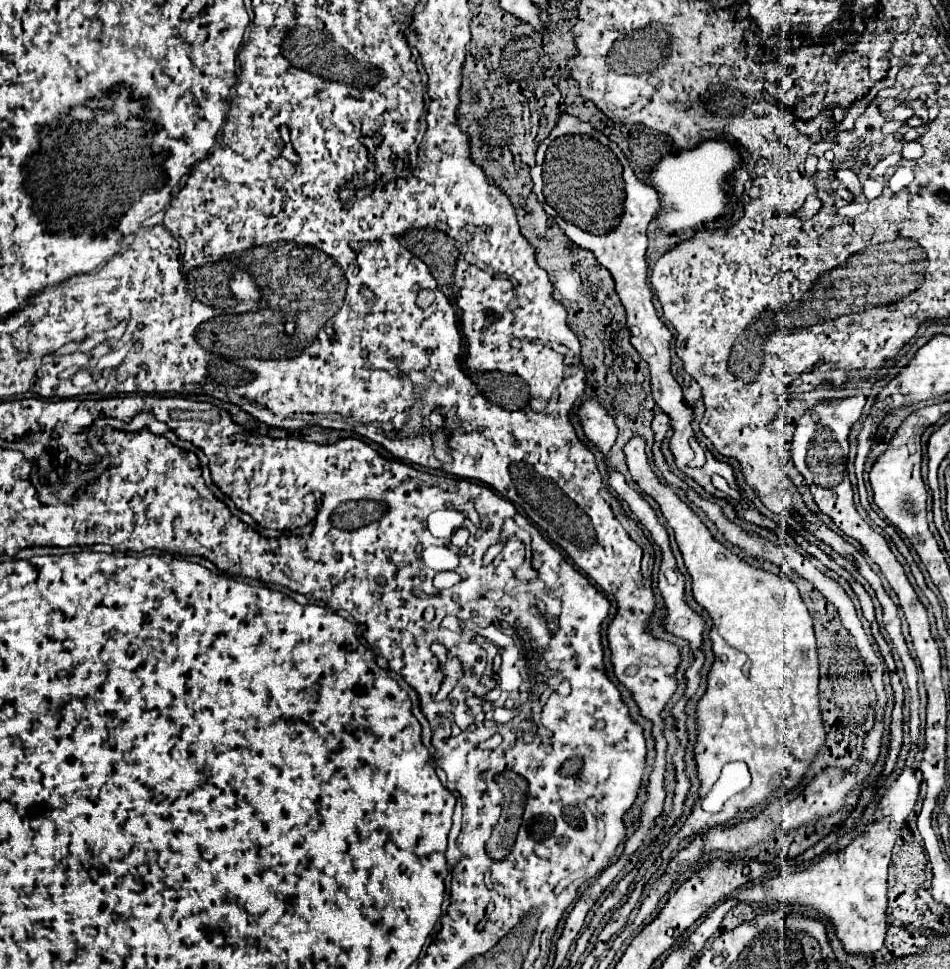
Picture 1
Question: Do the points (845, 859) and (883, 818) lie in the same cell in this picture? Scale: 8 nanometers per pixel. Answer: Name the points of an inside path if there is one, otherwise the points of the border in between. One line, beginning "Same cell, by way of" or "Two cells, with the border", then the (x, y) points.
Same cell, by way of (867, 840)

